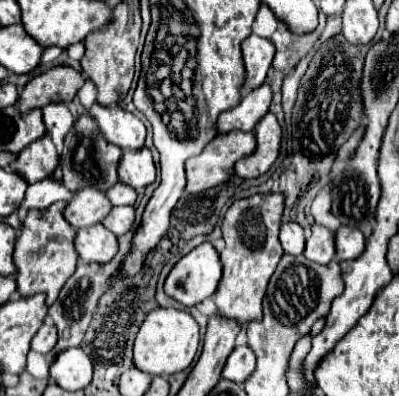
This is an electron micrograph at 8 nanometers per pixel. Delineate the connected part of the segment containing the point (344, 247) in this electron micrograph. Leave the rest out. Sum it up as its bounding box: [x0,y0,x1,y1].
[335,226,365,260]

